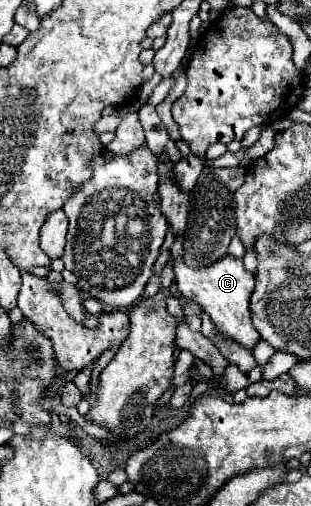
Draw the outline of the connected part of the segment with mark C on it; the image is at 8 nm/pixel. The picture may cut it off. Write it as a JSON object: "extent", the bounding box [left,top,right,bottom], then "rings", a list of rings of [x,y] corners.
{"extent":[174,254,260,348],"rings":[[[226,254],[224,258],[212,262],[206,268],[192,268],[184,262],[184,258],[174,260],[174,276],[176,276],[176,288],[180,294],[196,304],[202,306],[202,310],[212,318],[212,322],[222,328],[226,336],[236,340],[238,344],[252,348],[260,338],[256,328],[252,328],[248,300],[250,292],[254,290],[254,274],[248,272],[242,264],[242,258],[234,258],[232,254]]]}

